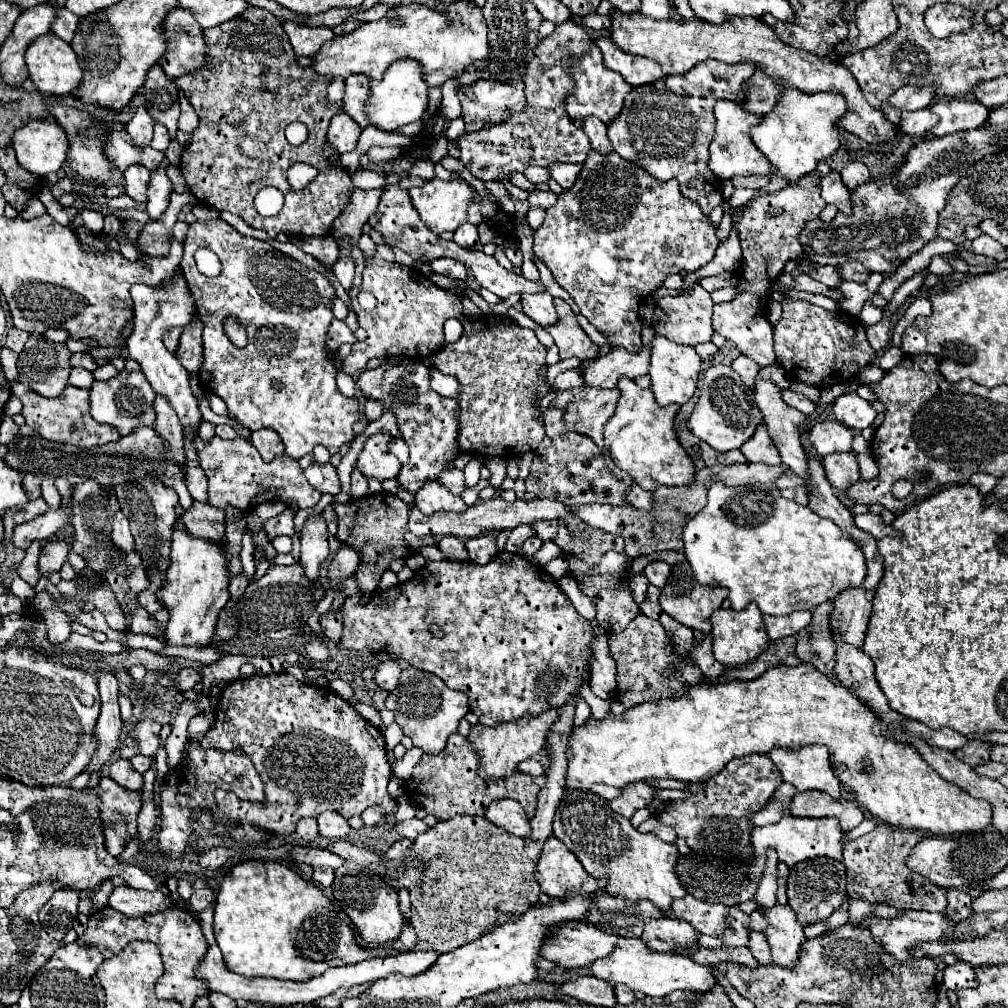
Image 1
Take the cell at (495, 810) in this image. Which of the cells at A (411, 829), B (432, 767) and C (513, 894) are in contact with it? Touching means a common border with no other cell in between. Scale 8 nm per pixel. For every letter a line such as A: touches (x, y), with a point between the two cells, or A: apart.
A: apart
B: touches (514, 800)
C: touches (509, 831)

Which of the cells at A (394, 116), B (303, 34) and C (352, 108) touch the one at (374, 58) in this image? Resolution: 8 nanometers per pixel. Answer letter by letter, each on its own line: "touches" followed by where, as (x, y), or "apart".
A: touches (400, 59)
B: touches (321, 45)
C: touches (359, 73)

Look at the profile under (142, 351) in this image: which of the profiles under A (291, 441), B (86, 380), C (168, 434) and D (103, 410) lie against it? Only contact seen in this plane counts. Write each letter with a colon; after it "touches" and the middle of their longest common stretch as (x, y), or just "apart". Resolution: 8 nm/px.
A: touches (190, 292)
B: apart
C: touches (171, 407)
D: touches (148, 381)

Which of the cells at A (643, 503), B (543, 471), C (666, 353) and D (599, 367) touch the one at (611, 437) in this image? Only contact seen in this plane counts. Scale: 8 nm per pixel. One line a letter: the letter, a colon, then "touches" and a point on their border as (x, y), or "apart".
A: touches (643, 488)
B: touches (607, 447)
C: touches (658, 403)
D: touches (625, 377)

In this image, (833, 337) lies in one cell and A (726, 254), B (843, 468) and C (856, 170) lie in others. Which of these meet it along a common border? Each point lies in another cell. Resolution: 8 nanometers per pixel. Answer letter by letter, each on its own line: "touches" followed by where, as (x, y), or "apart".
A: apart
B: apart
C: apart

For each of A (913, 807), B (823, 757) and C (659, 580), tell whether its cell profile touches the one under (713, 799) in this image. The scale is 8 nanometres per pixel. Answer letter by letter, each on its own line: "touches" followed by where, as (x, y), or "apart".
A: touches (732, 759)
B: touches (775, 767)
C: apart

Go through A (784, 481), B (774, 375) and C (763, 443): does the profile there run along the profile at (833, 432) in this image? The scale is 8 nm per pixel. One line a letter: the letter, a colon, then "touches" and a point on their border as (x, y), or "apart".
A: apart
B: apart
C: apart

